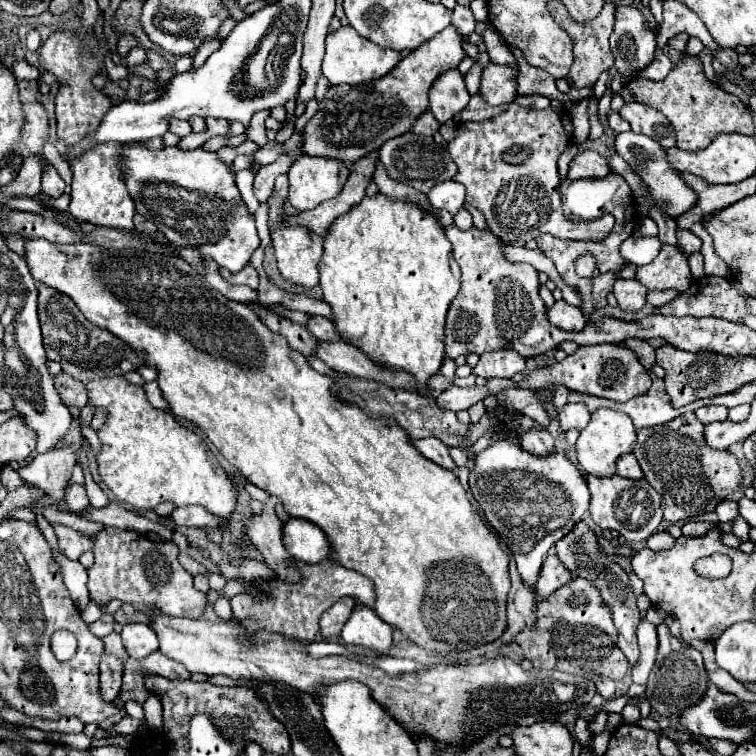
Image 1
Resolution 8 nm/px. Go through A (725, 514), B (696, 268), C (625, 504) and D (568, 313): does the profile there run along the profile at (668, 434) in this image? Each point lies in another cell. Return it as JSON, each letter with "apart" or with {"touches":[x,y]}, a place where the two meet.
{"A":{"touches":[718,503]},"B":"apart","C":{"touches":[659,493]},"D":"apart"}

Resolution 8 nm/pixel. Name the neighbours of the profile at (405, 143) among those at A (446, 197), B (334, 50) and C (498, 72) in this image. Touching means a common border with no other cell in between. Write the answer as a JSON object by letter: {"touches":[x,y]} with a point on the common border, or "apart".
{"A":{"touches":[438,183]},"B":"apart","C":"apart"}

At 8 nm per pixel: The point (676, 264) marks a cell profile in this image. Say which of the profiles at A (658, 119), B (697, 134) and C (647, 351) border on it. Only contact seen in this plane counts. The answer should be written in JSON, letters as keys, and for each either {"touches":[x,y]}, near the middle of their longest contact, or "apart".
{"A":"apart","B":"apart","C":"apart"}

